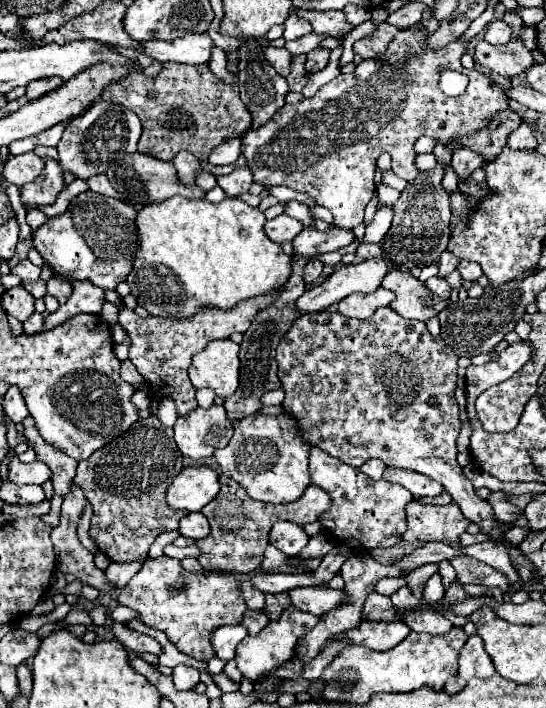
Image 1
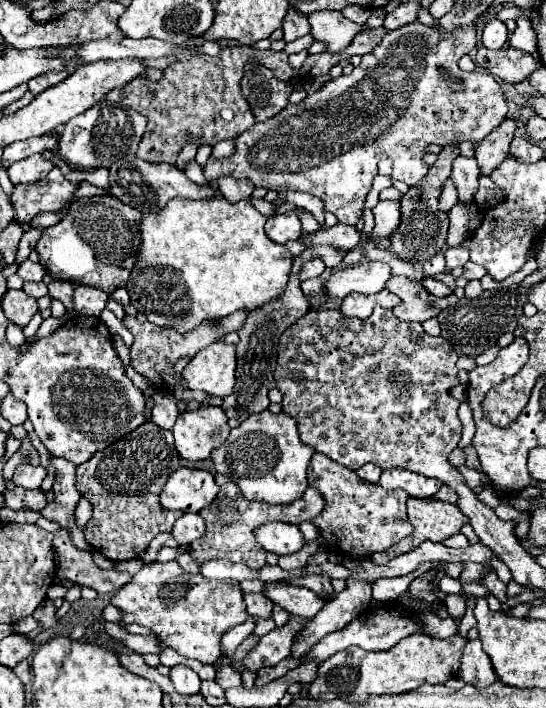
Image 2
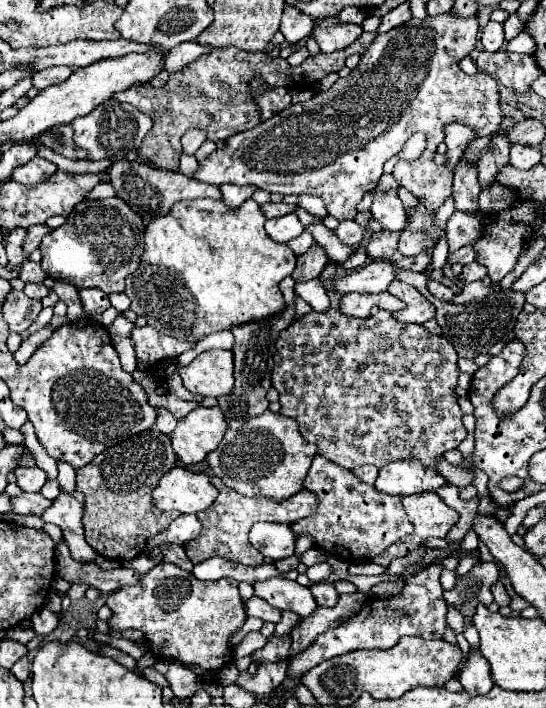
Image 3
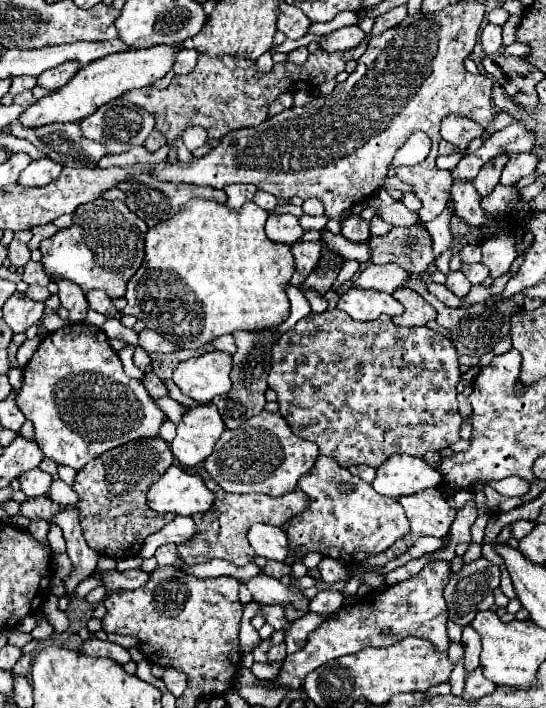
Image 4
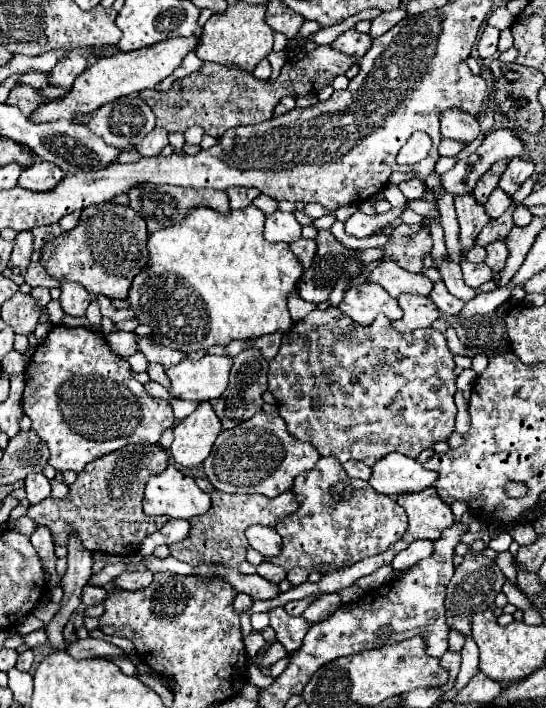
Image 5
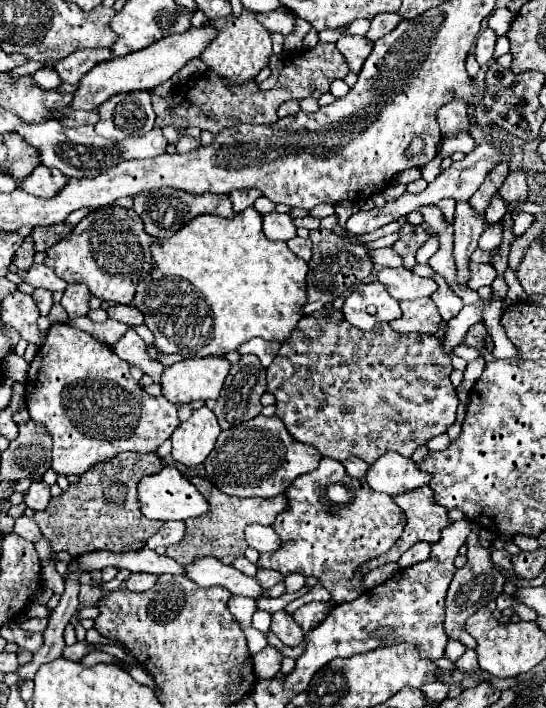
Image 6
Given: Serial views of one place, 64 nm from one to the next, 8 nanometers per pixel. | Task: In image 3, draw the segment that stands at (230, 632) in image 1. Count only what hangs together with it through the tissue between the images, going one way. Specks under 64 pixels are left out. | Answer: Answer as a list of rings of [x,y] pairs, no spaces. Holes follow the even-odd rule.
[[[248,618],[248,620],[244,622],[244,626],[242,626],[242,630],[234,636],[234,640],[240,642],[240,638],[242,638],[246,632],[250,632],[250,630],[260,630],[262,624],[264,624],[264,620],[260,620],[260,618]]]

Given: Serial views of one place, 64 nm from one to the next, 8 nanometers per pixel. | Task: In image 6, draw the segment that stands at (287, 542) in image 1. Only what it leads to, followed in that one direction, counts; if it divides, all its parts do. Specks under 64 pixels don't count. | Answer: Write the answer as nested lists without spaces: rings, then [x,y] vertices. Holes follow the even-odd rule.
[[[252,524],[244,530],[244,538],[246,538],[248,546],[258,552],[274,552],[280,546],[280,538],[270,526]]]

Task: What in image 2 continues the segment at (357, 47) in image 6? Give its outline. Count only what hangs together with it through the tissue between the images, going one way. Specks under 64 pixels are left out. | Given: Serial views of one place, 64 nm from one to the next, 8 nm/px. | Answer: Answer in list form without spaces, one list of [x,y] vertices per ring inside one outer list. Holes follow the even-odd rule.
[[[314,12],[308,16],[312,24],[312,36],[318,42],[326,44],[328,52],[340,52],[344,50],[354,36],[362,30],[362,26],[346,20],[342,12]]]

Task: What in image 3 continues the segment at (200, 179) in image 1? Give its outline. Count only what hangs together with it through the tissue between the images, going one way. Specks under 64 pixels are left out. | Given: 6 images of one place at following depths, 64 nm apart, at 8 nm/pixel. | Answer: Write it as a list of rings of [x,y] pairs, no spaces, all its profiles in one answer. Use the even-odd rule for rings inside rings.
[[[182,152],[182,156],[180,156],[180,172],[192,178],[196,168],[198,168],[198,162],[196,162],[196,158],[194,158],[194,156],[188,156],[188,154],[184,154],[184,152]]]

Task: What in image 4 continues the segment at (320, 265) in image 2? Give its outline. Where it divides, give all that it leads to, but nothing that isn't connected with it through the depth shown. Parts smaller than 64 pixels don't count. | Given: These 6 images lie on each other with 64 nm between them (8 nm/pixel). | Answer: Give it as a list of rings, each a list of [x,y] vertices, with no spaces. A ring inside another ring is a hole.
[[[296,242],[292,244],[292,254],[296,260],[296,272],[292,276],[292,286],[302,284],[304,276],[308,276],[308,272],[312,272],[312,268],[316,266],[316,260],[320,260],[320,242]]]

